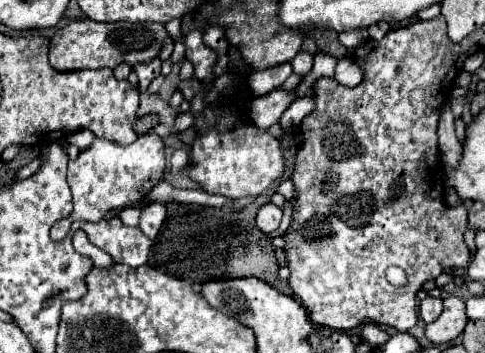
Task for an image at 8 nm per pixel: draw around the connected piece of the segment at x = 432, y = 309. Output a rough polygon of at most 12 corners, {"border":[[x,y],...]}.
{"border":[[425,297],[419,315],[425,323],[443,311],[443,299]]}

